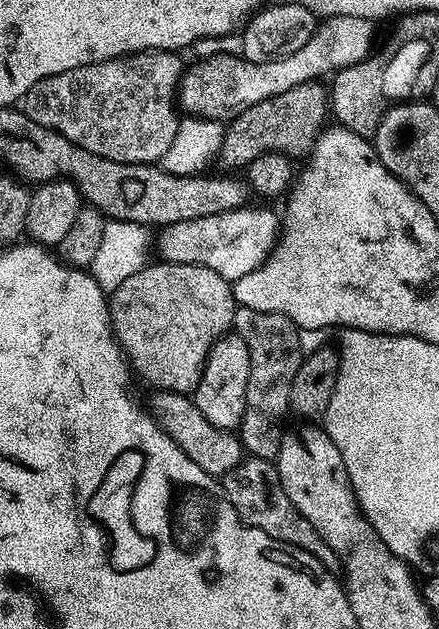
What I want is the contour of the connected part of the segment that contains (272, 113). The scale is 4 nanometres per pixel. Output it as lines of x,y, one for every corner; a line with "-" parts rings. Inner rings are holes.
314,81
289,88
289,92
261,100
261,104
253,104
253,108
245,108
241,116
230,119
223,131
223,145
219,148
218,161
223,161
227,166
246,168
262,154
282,152
292,160
310,155
328,121
326,118
329,118
329,94
324,87
322,90
319,86
322,85

